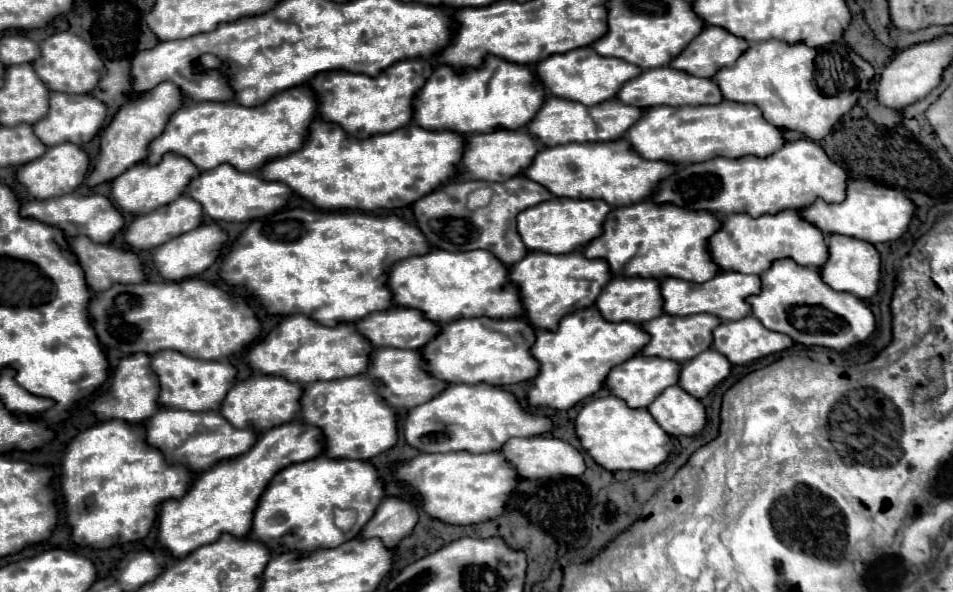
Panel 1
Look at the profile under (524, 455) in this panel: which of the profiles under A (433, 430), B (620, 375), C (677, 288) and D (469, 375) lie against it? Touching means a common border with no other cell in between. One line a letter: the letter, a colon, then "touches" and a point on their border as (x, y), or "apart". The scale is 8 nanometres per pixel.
A: touches (521, 437)
B: apart
C: apart
D: apart

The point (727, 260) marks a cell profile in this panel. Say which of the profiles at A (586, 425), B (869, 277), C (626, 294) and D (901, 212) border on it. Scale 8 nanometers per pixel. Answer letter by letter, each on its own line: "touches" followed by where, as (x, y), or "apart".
A: apart
B: touches (827, 251)
C: apart
D: touches (812, 223)

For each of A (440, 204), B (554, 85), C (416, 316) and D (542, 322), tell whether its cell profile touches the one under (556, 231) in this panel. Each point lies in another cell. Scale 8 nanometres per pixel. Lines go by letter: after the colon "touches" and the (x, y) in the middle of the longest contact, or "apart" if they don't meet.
A: touches (519, 214)
B: apart
C: apart
D: touches (554, 254)

